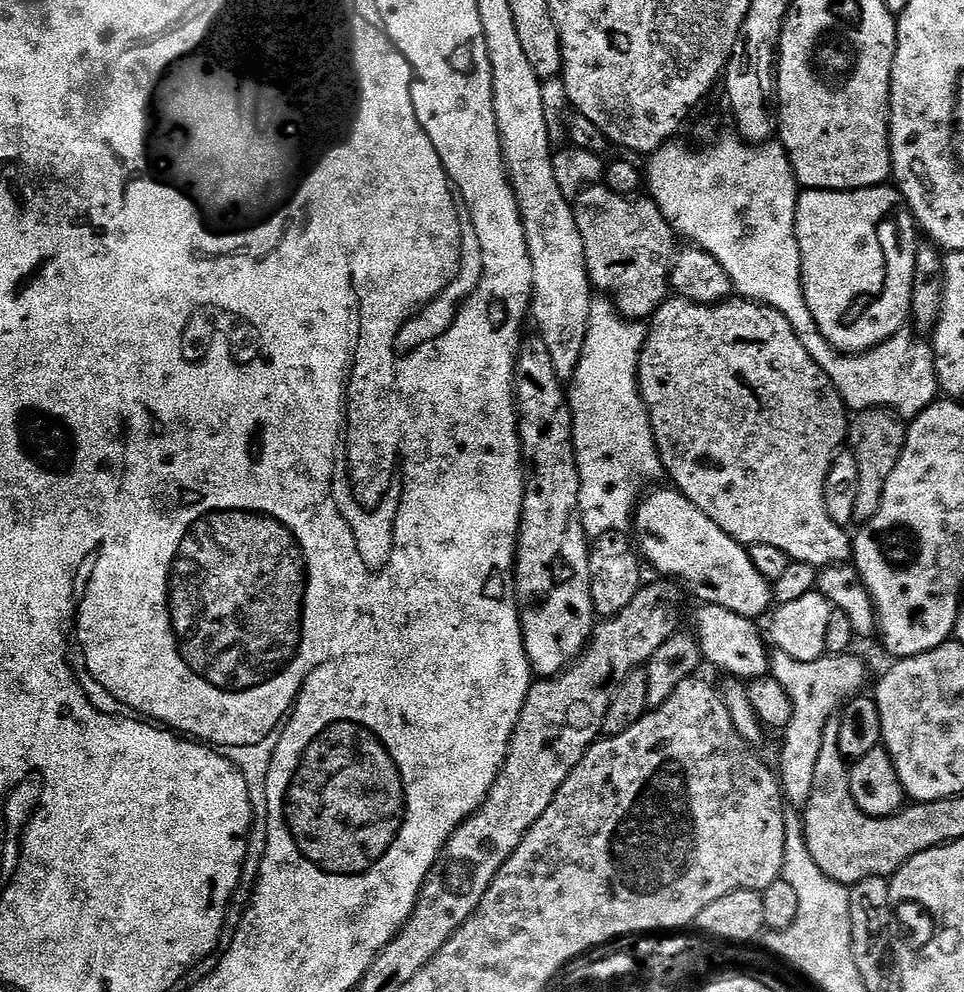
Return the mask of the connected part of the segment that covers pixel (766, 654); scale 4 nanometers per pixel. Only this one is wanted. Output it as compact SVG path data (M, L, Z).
M705 604L697 607L697 609L694 635L696 640L700 643L700 649L707 663L710 662L714 667L721 668L724 674L741 682L749 682L769 675L770 648L766 643L765 633L764 636L760 633L759 623L757 623L756 620L748 620L742 614L734 614L722 606L714 606L713 604Z

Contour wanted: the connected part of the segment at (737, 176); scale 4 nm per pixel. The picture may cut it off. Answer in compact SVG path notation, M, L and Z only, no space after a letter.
M735 135L717 139L711 146L704 146L701 152L691 152L688 148L683 148L677 142L669 142L662 145L658 151L651 153L647 157L648 172L646 168L646 188L649 188L650 199L656 203L658 210L666 218L666 222L671 226L672 231L677 237L686 239L695 247L706 250L710 254L714 254L714 258L718 258L718 262L722 262L722 267L726 269L726 274L730 274L732 279L732 287L745 300L755 300L757 304L765 304L774 310L778 310L790 322L790 326L794 326L794 334L798 334L798 342L802 342L802 346L806 346L806 354L810 354L810 358L814 358L814 362L818 362L818 366L822 366L822 370L830 378L830 382L834 382L834 386L838 390L838 394L844 399L845 405L853 413L861 412L867 408L891 408L896 415L901 418L914 418L918 414L922 414L931 404L935 404L938 399L938 385L936 382L936 353L932 351L931 343L924 344L911 331L901 330L893 334L886 342L882 342L877 348L872 348L868 352L858 352L855 354L841 354L830 341L828 341L818 330L818 326L814 322L814 314L810 314L810 306L806 306L806 298L804 297L804 283L800 280L800 247L798 246L798 238L796 237L796 201L798 199L798 185L796 175L792 169L790 158L786 154L783 144L779 142L769 142L767 144L750 144L746 140L741 140Z

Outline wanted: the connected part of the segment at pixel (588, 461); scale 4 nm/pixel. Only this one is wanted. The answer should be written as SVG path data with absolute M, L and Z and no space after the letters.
M593 299L586 346L582 346L578 370L570 381L572 449L576 451L576 465L580 475L580 521L585 536L589 538L607 532L628 532L638 497L649 486L655 485L659 476L665 475L664 463L656 449L652 423L644 400L640 397L640 355L647 337L645 325L638 320L625 320L611 299Z

